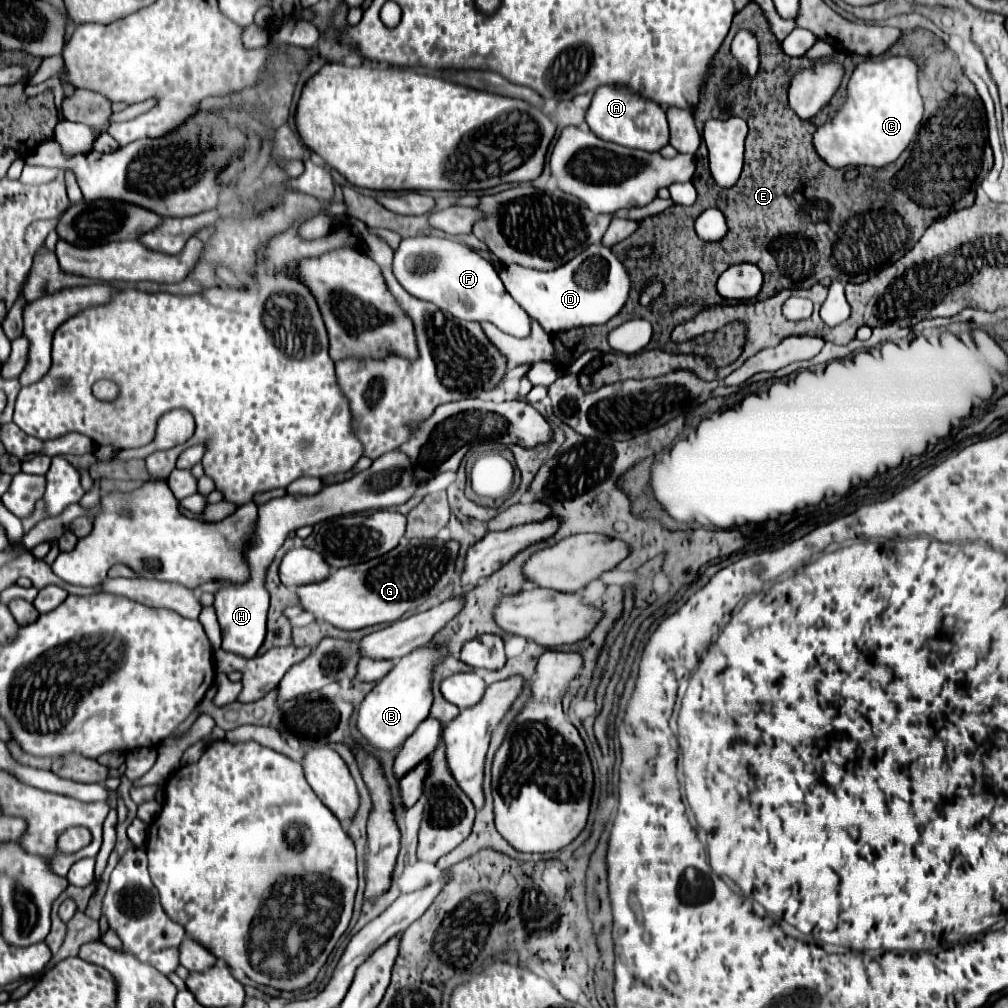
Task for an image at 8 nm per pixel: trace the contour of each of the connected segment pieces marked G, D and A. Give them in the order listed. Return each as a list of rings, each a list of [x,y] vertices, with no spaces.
[[[404,538],[394,550],[390,550],[388,554],[384,554],[380,558],[332,570],[330,576],[324,578],[322,582],[298,586],[294,592],[298,596],[298,604],[304,608],[304,612],[312,614],[314,620],[328,622],[328,624],[332,624],[340,630],[360,630],[360,628],[374,626],[374,624],[392,624],[404,612],[408,612],[410,608],[416,608],[422,602],[430,600],[440,588],[450,584],[452,574],[454,574],[456,556],[458,556],[458,542],[416,540],[416,538],[406,540]]]
[[[602,244],[588,246],[582,254],[556,270],[538,272],[516,266],[516,274],[508,274],[504,268],[500,272],[500,278],[510,296],[528,312],[530,318],[538,320],[548,334],[580,326],[606,324],[622,310],[632,288],[626,266],[616,258],[610,246]]]
[[[600,86],[594,92],[592,104],[586,112],[586,122],[596,136],[608,142],[616,142],[620,146],[638,148],[638,150],[650,150],[658,152],[668,144],[668,120],[666,110],[662,106],[656,106],[654,100],[640,96],[632,88],[622,86]]]

